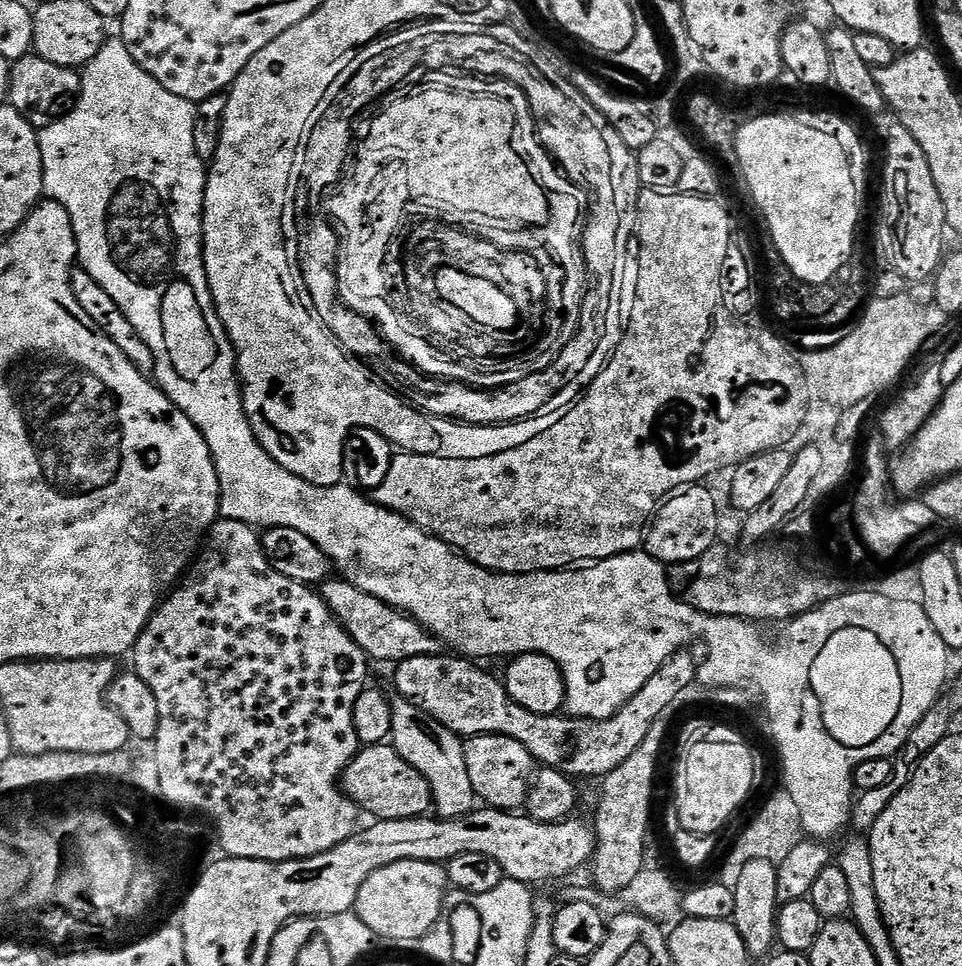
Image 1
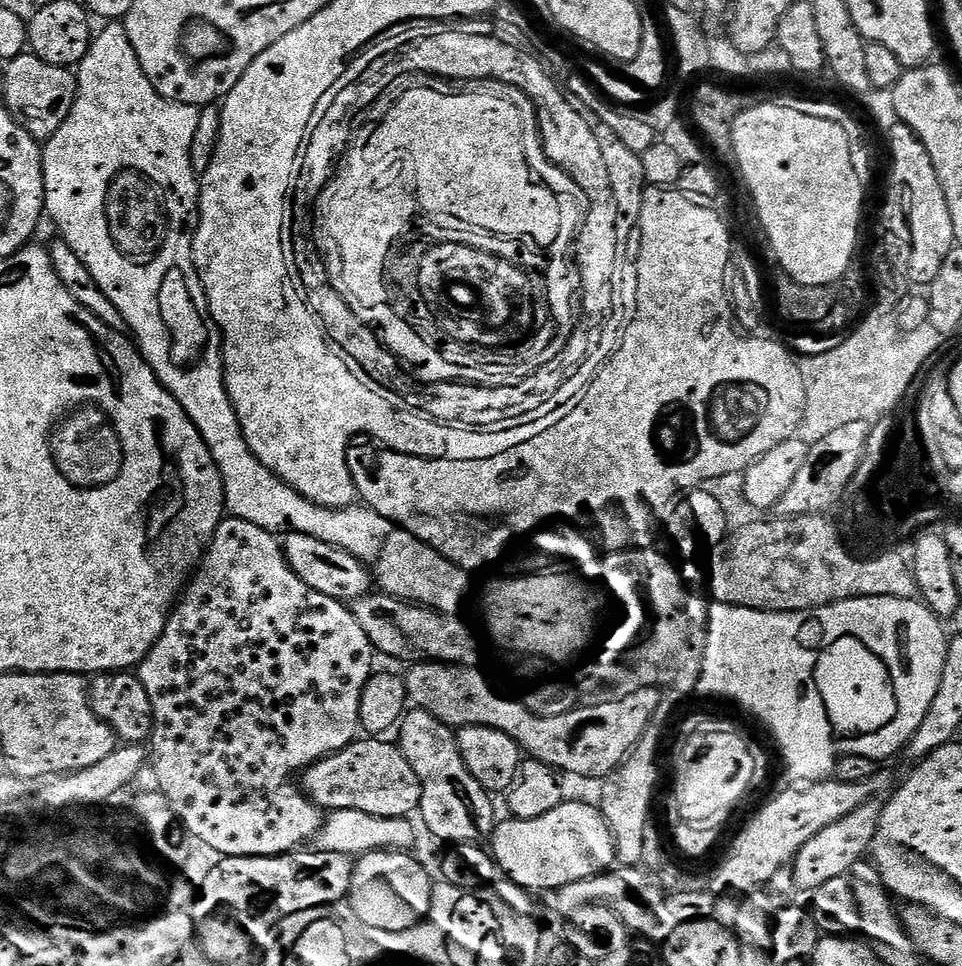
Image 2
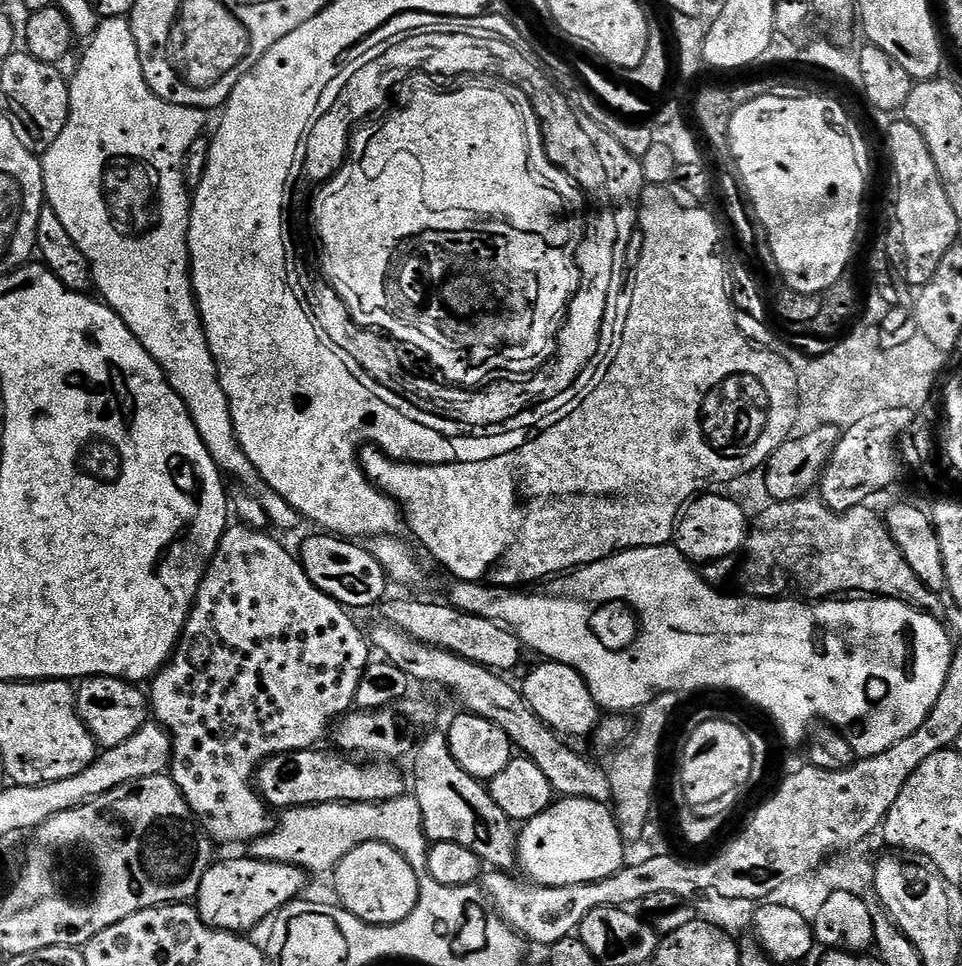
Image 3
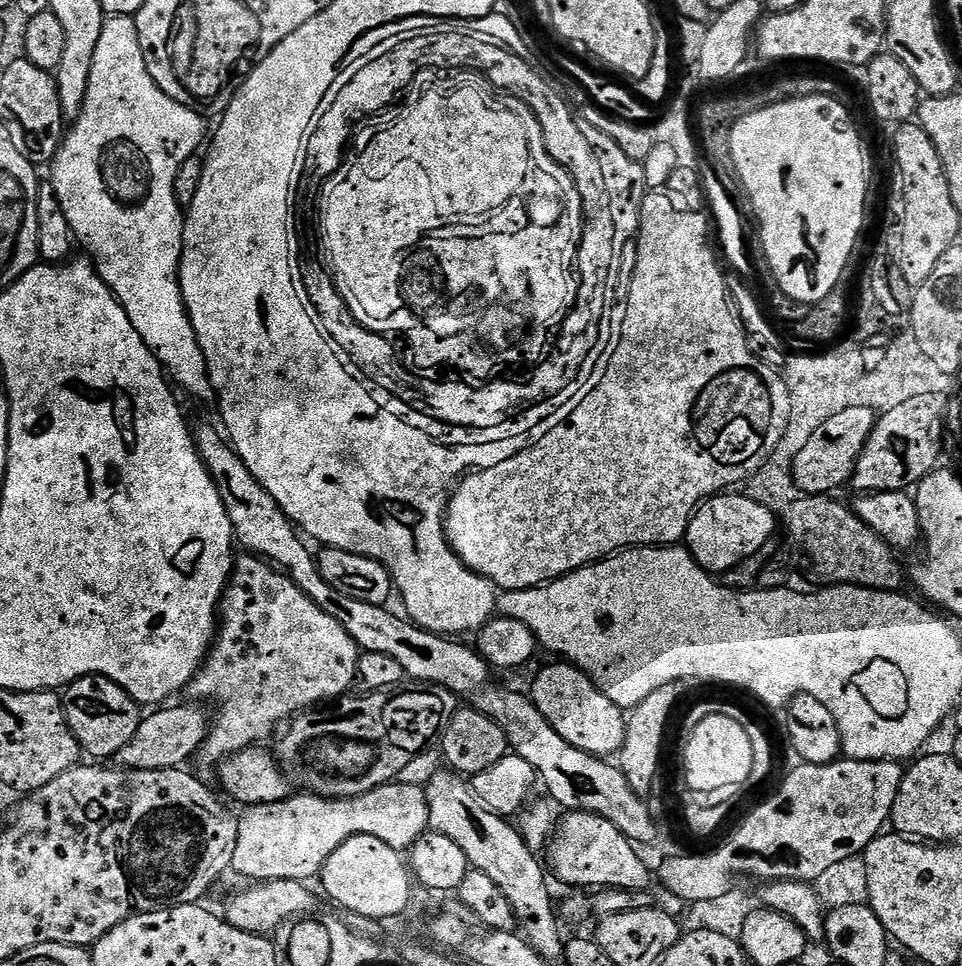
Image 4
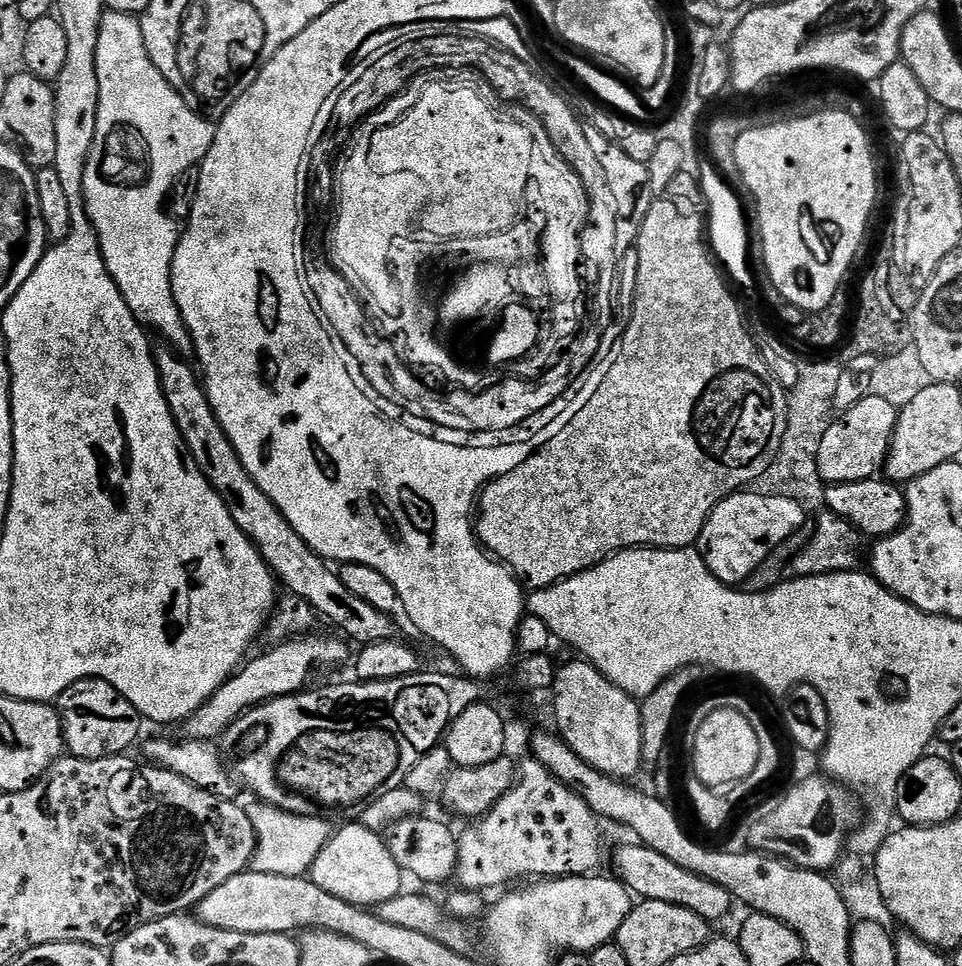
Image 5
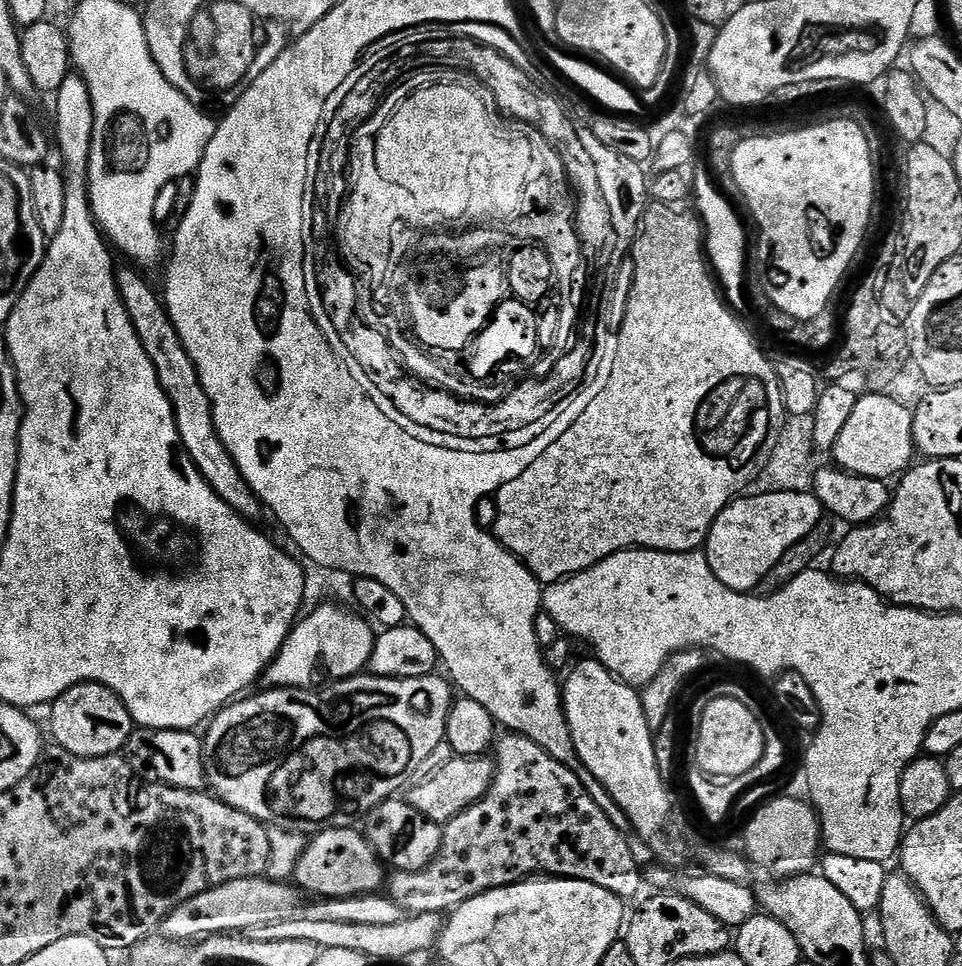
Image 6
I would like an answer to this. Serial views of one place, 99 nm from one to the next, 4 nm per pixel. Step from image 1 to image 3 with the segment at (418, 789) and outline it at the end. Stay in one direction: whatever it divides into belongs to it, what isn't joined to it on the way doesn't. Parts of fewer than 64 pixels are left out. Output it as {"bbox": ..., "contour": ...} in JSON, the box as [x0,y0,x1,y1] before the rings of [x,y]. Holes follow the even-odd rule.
{"bbox":[254,748,405,810],"contour":[[[303,748],[301,752],[279,752],[277,756],[272,756],[264,761],[256,769],[254,777],[256,791],[260,793],[264,803],[271,809],[285,810],[324,803],[384,803],[405,795],[404,776],[396,769],[395,763],[386,760],[361,762],[359,759],[349,758],[336,750],[331,750],[332,752],[320,751]]]}

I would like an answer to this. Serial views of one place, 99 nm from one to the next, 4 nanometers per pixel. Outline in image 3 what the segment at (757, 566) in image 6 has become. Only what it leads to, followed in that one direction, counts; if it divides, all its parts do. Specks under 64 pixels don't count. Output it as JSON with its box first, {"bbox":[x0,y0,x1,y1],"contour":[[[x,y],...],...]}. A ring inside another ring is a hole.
{"bbox":[674,494,750,566],"contour":[[[701,494],[685,507],[676,526],[674,546],[687,560],[701,566],[737,555],[747,545],[749,531],[750,518],[738,502],[719,494]]]}

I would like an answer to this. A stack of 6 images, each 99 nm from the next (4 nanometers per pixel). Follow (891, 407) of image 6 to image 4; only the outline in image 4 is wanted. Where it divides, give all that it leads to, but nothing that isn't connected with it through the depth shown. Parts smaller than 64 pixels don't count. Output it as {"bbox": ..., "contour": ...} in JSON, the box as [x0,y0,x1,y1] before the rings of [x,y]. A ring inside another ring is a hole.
{"bbox":[790,406,877,496],"contour":[[[850,406],[850,410],[842,410],[842,414],[834,414],[834,418],[826,418],[826,422],[822,422],[822,426],[814,430],[814,438],[810,438],[810,442],[806,442],[806,446],[802,446],[802,450],[798,450],[798,454],[792,460],[790,475],[797,489],[810,496],[823,496],[835,493],[835,488],[840,488],[843,484],[847,485],[851,481],[852,471],[856,469],[858,458],[874,430],[877,415],[873,408]]]}

